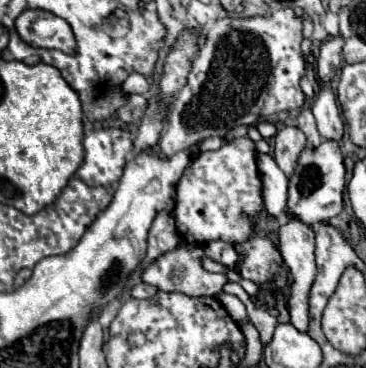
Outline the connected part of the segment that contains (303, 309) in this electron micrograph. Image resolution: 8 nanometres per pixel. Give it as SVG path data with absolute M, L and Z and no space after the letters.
M285 215L281 225L279 225L279 251L285 259L285 265L289 267L289 273L291 273L291 297L289 297L289 313L291 313L291 325L295 325L299 331L307 331L307 325L309 325L309 305L307 305L307 295L309 295L309 289L313 285L313 279L315 279L315 257L313 257L313 249L315 249L315 235L313 235L313 229L309 225L305 225L303 221L299 221L297 217L293 215Z

